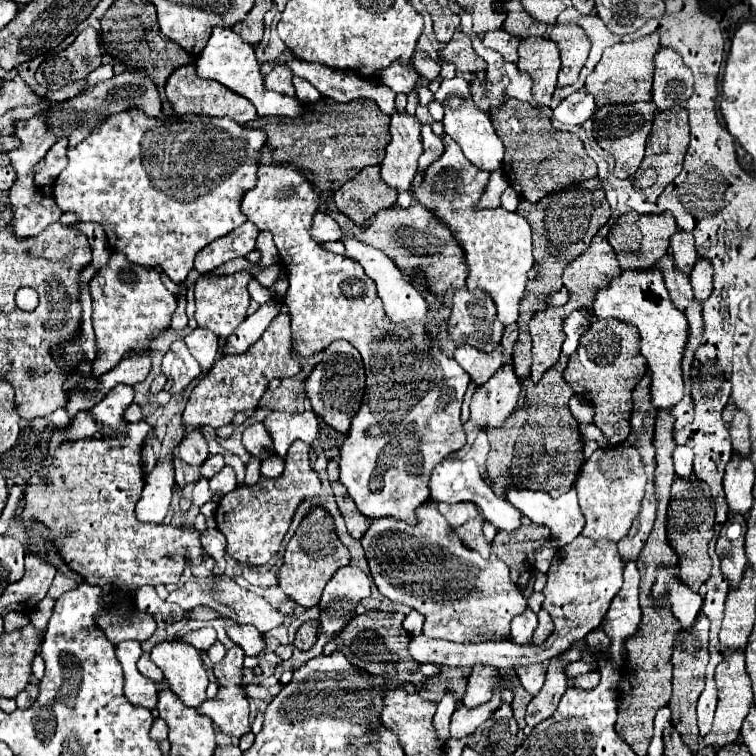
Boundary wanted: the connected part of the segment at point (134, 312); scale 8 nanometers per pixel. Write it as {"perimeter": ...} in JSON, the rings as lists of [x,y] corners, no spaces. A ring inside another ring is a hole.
{"perimeter":[[[113,253],[109,263],[95,273],[89,291],[93,297],[93,329],[97,337],[97,355],[93,359],[93,375],[97,378],[113,369],[123,357],[145,353],[161,329],[169,327],[177,307],[177,299],[161,283],[159,271],[129,263],[119,253]]]}

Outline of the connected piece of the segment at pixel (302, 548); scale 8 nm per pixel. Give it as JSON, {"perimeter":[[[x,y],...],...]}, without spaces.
{"perimeter":[[[313,509],[303,519],[295,537],[287,545],[283,567],[277,575],[279,577],[279,587],[289,595],[289,599],[293,599],[301,607],[309,609],[309,607],[319,603],[323,587],[327,585],[331,575],[339,567],[345,567],[347,563],[349,563],[349,551],[341,545],[337,533],[333,529],[333,519],[323,509]]]}

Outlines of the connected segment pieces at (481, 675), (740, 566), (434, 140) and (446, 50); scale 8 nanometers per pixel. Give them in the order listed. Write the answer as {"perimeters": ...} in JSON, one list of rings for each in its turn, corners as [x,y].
{"perimeters":[[[[475,665],[473,673],[467,679],[467,691],[463,695],[463,705],[473,707],[473,705],[481,705],[485,701],[489,701],[492,697],[493,677],[497,677],[499,673],[493,667],[485,667],[485,665]]],[[[743,535],[739,539],[735,539],[733,543],[729,543],[727,547],[731,551],[731,559],[721,559],[721,571],[725,573],[725,579],[729,581],[731,587],[737,587],[741,583],[743,571],[747,567],[745,561],[745,547],[743,547]]],[[[423,125],[421,145],[423,145],[423,155],[419,157],[419,173],[423,173],[441,155],[443,139],[431,131],[431,125]]],[[[457,31],[453,35],[453,39],[443,47],[439,57],[445,63],[453,63],[457,73],[465,73],[465,71],[479,73],[479,71],[485,71],[485,67],[487,67],[487,63],[473,51],[469,35],[465,35],[461,31]]]]}

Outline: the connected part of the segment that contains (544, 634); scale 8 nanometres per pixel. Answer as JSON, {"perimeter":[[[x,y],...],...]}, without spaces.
{"perimeter":[[[539,611],[539,625],[537,625],[537,629],[535,629],[535,633],[533,633],[533,639],[531,639],[531,643],[537,643],[537,645],[541,645],[547,637],[549,637],[549,633],[553,631],[553,623],[551,623],[551,617],[549,617],[549,613],[547,611]]]}

